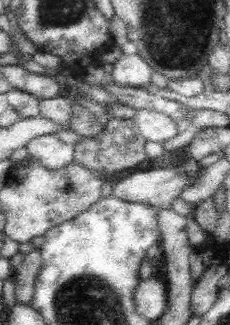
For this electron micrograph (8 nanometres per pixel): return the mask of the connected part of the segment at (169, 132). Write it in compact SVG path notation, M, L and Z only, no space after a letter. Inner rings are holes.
M138 109L134 120L145 141L155 141L161 144L180 131L175 120L171 120L171 117L158 111Z

